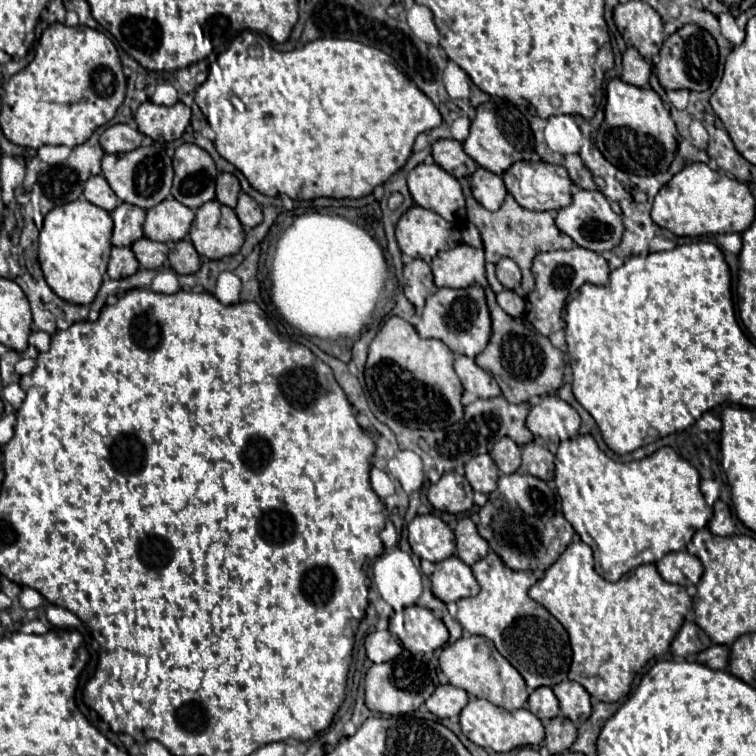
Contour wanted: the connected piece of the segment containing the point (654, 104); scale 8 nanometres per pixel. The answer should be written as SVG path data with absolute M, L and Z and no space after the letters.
M612 78L606 86L606 116L598 130L596 146L616 168L638 176L652 176L666 172L676 156L676 124L652 88L638 88Z

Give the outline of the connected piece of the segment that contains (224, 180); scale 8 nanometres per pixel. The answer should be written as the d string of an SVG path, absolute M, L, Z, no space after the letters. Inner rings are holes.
M220 174L216 178L216 200L224 206L234 208L240 194L240 182L234 174Z

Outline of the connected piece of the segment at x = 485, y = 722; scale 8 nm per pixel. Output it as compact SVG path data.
M470 696L470 702L466 704L466 708L460 714L460 726L468 740L472 740L474 744L478 744L482 748L492 748L496 752L510 752L517 748L520 750L534 748L540 752L539 747L544 740L544 726L540 722L540 718L532 716L532 712L528 712L526 708L504 710L504 708L494 706L488 700L474 698L474 696Z

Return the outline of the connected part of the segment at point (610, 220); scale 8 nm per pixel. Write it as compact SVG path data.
M576 190L572 196L572 204L558 210L556 226L564 234L568 234L578 246L600 252L600 254L616 248L624 234L622 218L610 208L610 202L606 200L606 196L600 190Z

